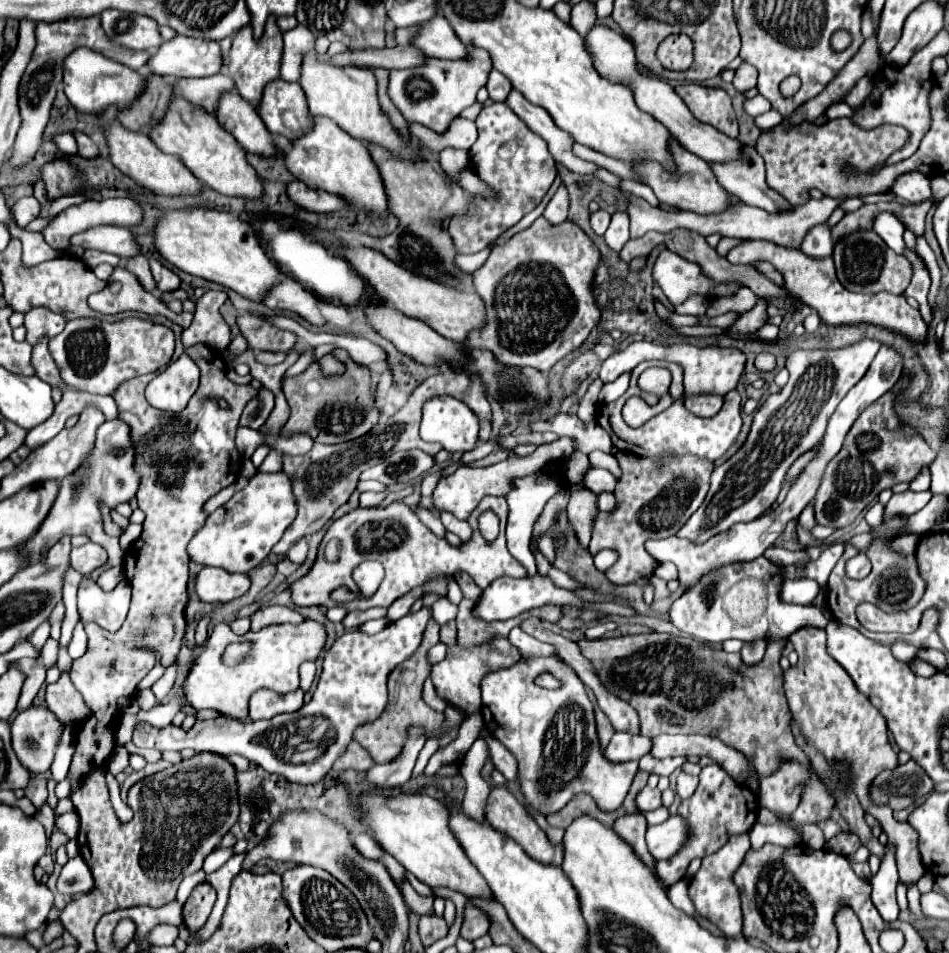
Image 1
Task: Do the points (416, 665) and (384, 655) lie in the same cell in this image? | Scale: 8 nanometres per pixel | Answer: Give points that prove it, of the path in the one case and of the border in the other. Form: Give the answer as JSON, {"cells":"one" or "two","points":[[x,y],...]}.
{"cells":"two","points":[[383,712],[388,702],[387,680],[389,674],[395,666],[414,656],[415,650],[423,639],[425,628],[432,617]]}

